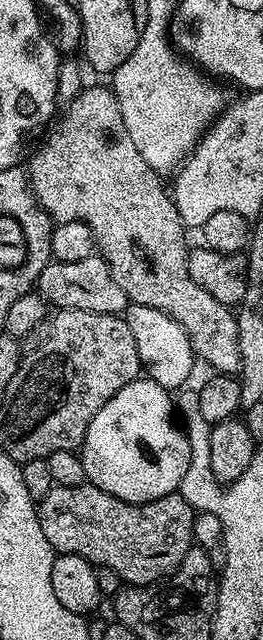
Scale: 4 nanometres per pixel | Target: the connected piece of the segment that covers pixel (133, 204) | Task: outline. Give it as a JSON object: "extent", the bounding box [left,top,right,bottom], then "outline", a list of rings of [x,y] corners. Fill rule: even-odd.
{"extent":[28,85,242,376],"outline":[[[109,85],[90,86],[78,91],[77,96],[65,107],[66,111],[57,119],[56,125],[45,135],[46,143],[39,148],[34,154],[34,159],[28,165],[28,177],[30,187],[36,196],[38,205],[42,206],[50,214],[51,219],[55,223],[67,222],[68,220],[80,220],[84,224],[88,224],[88,228],[92,228],[92,236],[97,253],[110,265],[112,276],[116,280],[116,284],[120,284],[120,288],[126,293],[127,299],[135,306],[147,306],[148,308],[156,308],[160,312],[164,312],[168,316],[172,316],[172,320],[176,320],[176,324],[180,324],[186,329],[186,335],[190,337],[190,345],[194,348],[194,353],[199,359],[202,358],[211,366],[211,371],[219,374],[229,374],[231,376],[239,373],[242,357],[240,356],[240,344],[238,343],[238,319],[235,311],[231,307],[220,304],[220,300],[215,300],[213,296],[208,296],[208,292],[204,292],[204,288],[200,288],[200,284],[196,284],[196,280],[192,280],[192,276],[188,272],[188,264],[186,263],[186,255],[188,253],[188,245],[186,246],[187,227],[182,225],[182,217],[176,208],[171,191],[162,187],[163,180],[160,174],[153,170],[148,163],[144,162],[144,157],[136,150],[132,139],[128,136],[128,129],[124,126],[123,117],[120,114],[120,104]]]}

